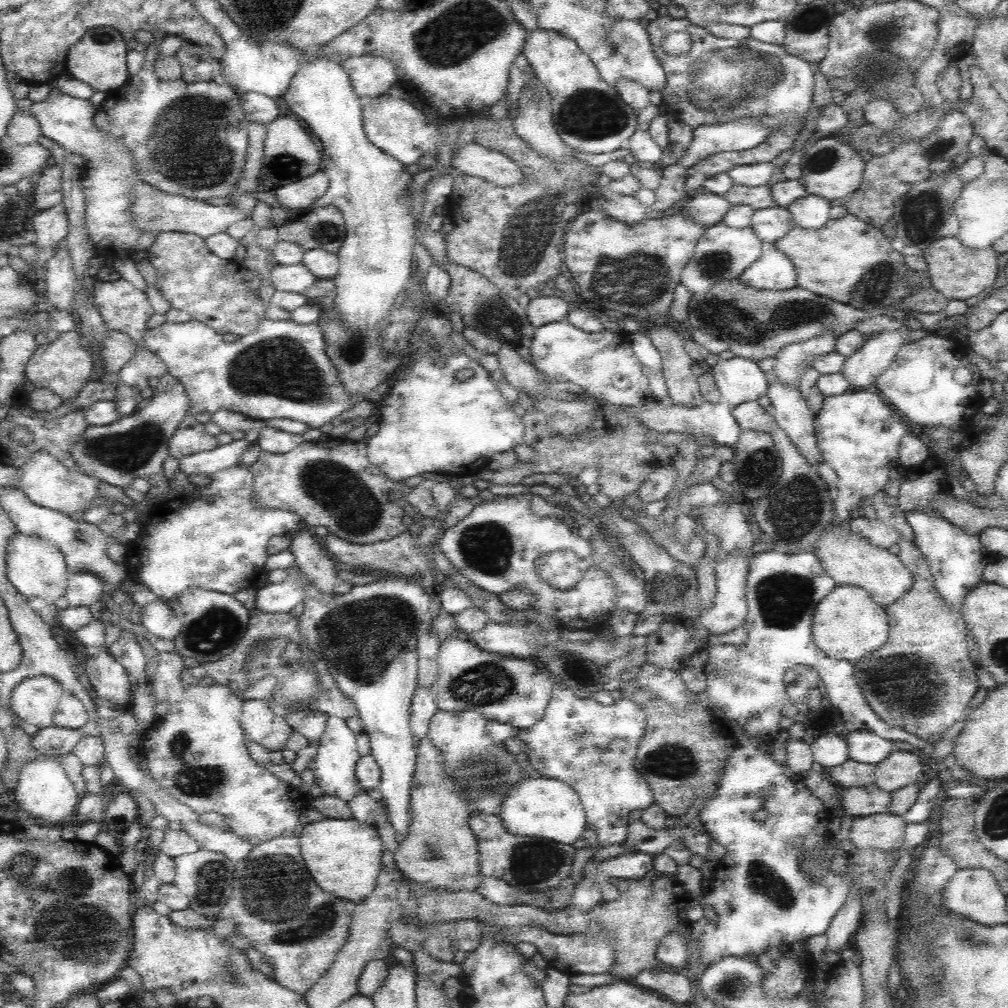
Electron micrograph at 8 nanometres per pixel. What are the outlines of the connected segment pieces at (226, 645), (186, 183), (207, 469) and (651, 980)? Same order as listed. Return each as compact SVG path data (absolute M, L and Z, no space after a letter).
M197 586L184 590L176 600L184 612L181 617L181 631L173 640L175 650L182 656L196 658L202 664L216 662L232 654L249 624L250 611L230 594L216 590L204 590Z
M154 33L154 42L146 46L146 50L143 52L145 61L143 62L142 68L132 76L129 77L128 82L117 87L114 90L110 90L105 94L104 100L101 104L96 107L95 114L93 117L93 124L102 131L104 134L115 138L124 150L127 150L127 153L132 158L135 166L135 176L136 178L151 184L152 186L158 187L162 192L168 193L180 193L188 198L195 198L196 200L208 200L208 198L229 198L230 191L234 188L236 181L240 178L242 174L242 169L244 163L246 162L247 155L247 127L248 120L244 116L243 106L235 97L235 91L228 84L224 83L215 83L214 81L208 82L184 82L181 78L178 80L166 81L158 77L155 73L155 62L158 60L158 48L160 48L160 42L164 40L164 33Z
M245 438L234 439L231 443L216 446L213 450L185 456L179 461L179 472L188 479L196 474L206 474L211 478L221 469L238 465L238 458L248 443Z
M642 970L636 978L636 984L642 984L650 990L656 990L660 996L672 998L674 1002L682 1004L688 1002L692 996L690 980L684 974L664 972L664 970Z

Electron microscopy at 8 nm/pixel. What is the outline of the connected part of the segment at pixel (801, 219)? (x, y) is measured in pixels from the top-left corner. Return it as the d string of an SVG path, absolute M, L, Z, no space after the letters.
M806 194L787 206L794 224L806 229L822 228L829 219L830 208L829 200L814 194Z

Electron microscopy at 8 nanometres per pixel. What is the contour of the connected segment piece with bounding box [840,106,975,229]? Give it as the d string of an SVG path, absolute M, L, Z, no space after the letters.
M955 106L951 112L930 136L922 140L910 140L898 144L894 150L882 156L873 156L866 162L861 185L858 190L841 199L840 206L846 208L847 214L858 216L864 222L870 223L874 228L884 228L892 222L894 214L894 201L904 196L914 184L930 176L930 164L943 158L959 161L967 157L970 140L974 136L972 122Z

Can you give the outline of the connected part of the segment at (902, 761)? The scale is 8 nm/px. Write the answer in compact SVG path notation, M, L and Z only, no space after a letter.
M897 748L878 762L875 770L874 783L889 793L903 786L917 784L923 776L920 758L910 751Z

